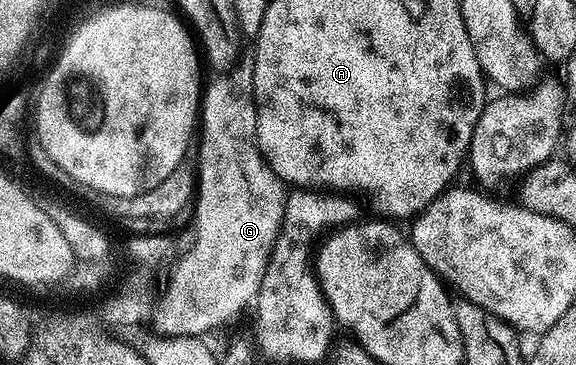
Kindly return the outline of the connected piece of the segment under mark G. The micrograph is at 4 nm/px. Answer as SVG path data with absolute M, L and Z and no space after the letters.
M241 60L239 63L232 66L231 69L221 72L219 75L213 76L216 77L213 79L212 82L207 82L206 88L203 90L202 93L202 104L200 106L200 116L198 118L198 145L200 141L200 157L198 156L198 188L196 190L196 195L194 198L194 213L196 209L196 242L193 243L192 246L187 246L187 249L184 252L181 252L178 260L171 266L172 269L172 278L168 281L168 290L165 291L161 297L158 297L158 300L155 302L154 308L152 310L152 314L150 316L150 326L152 325L152 333L162 336L162 337L199 337L203 338L205 335L204 333L208 333L211 329L216 329L219 325L224 325L227 321L232 321L235 319L236 316L239 315L240 312L243 311L244 308L251 306L256 299L256 293L260 290L260 284L262 283L262 275L266 271L266 267L268 266L268 260L272 255L272 248L276 245L276 240L280 235L280 228L284 223L284 203L286 200L286 185L285 182L281 181L279 177L276 176L276 172L271 169L268 165L268 160L264 158L264 154L260 152L260 143L257 140L256 136L256 128L258 127L258 115L256 114L256 91L254 89L254 65L251 60L244 61Z

